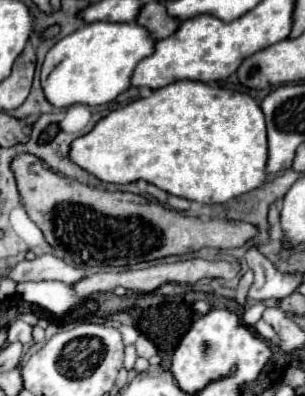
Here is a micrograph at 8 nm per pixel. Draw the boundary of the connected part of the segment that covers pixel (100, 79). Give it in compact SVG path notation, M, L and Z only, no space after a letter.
M92 22L84 28L58 40L44 60L42 90L46 100L56 108L66 108L72 104L100 106L112 102L118 94L130 88L130 76L136 64L150 56L154 50L154 40L146 28L138 28L134 22L112 24L112 22Z

